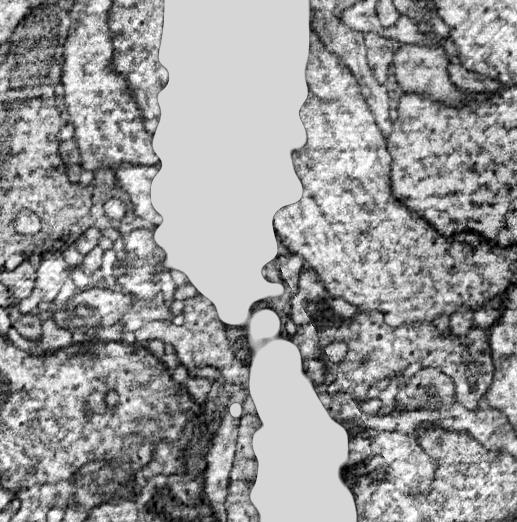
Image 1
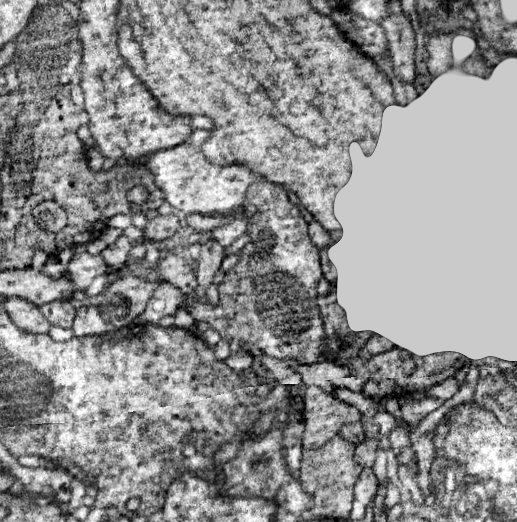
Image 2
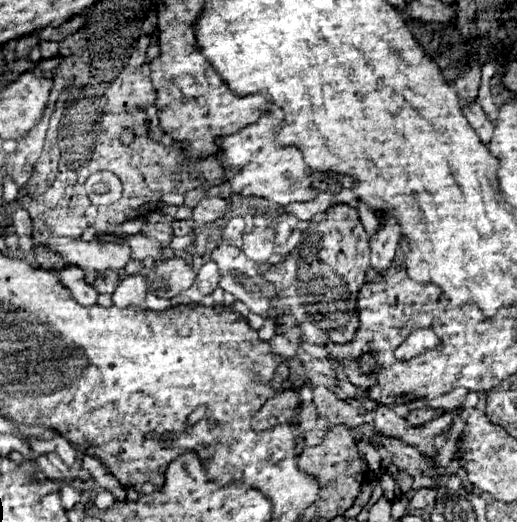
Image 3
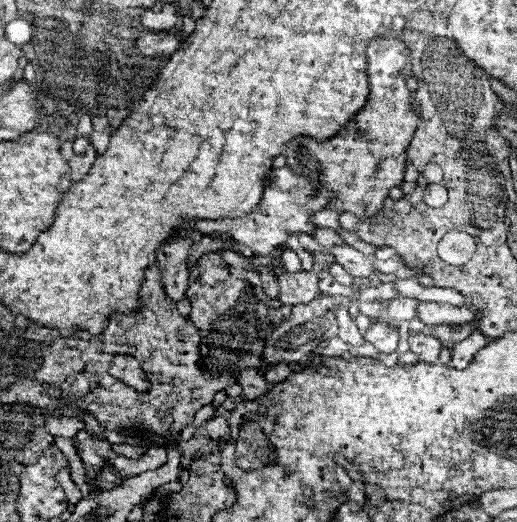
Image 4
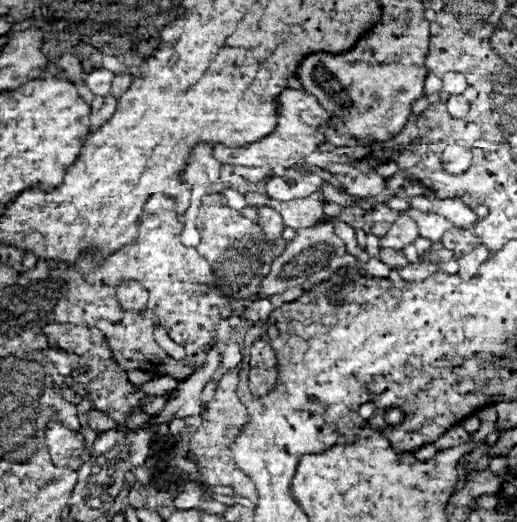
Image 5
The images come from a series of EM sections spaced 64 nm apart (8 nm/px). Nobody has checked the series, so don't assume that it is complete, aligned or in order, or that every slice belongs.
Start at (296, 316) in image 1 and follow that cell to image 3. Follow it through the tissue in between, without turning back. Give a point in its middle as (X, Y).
(384, 247)

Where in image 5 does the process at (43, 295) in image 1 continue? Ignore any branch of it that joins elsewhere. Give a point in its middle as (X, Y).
(402, 231)

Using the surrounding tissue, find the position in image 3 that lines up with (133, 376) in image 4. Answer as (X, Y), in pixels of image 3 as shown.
(415, 338)

